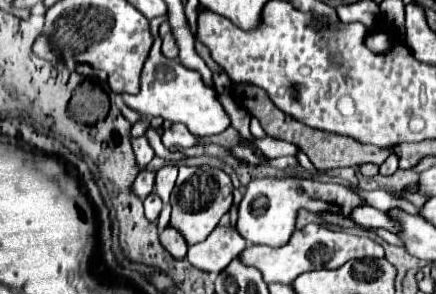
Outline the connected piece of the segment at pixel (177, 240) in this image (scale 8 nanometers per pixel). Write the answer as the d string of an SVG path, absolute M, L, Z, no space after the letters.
M167 226L167 228L161 232L159 240L161 240L163 248L165 248L173 258L183 260L183 258L187 256L187 244L185 244L183 236L181 236L179 232L175 232L175 228L169 228L169 226Z

